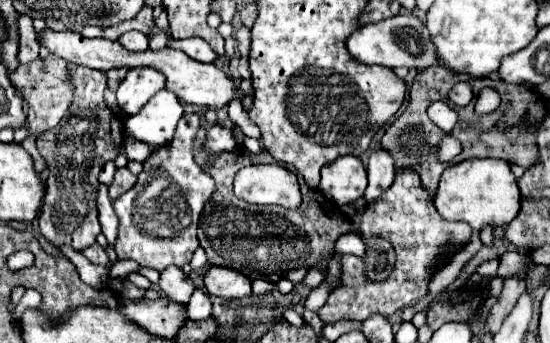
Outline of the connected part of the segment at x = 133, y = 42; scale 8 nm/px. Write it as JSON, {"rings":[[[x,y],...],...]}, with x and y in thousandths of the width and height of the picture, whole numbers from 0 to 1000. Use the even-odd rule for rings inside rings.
{"rings":[[[233,90],[215,120],[218,120],[218,131],[233,137],[236,149],[265,149],[269,143],[269,114],[258,90]]]}

